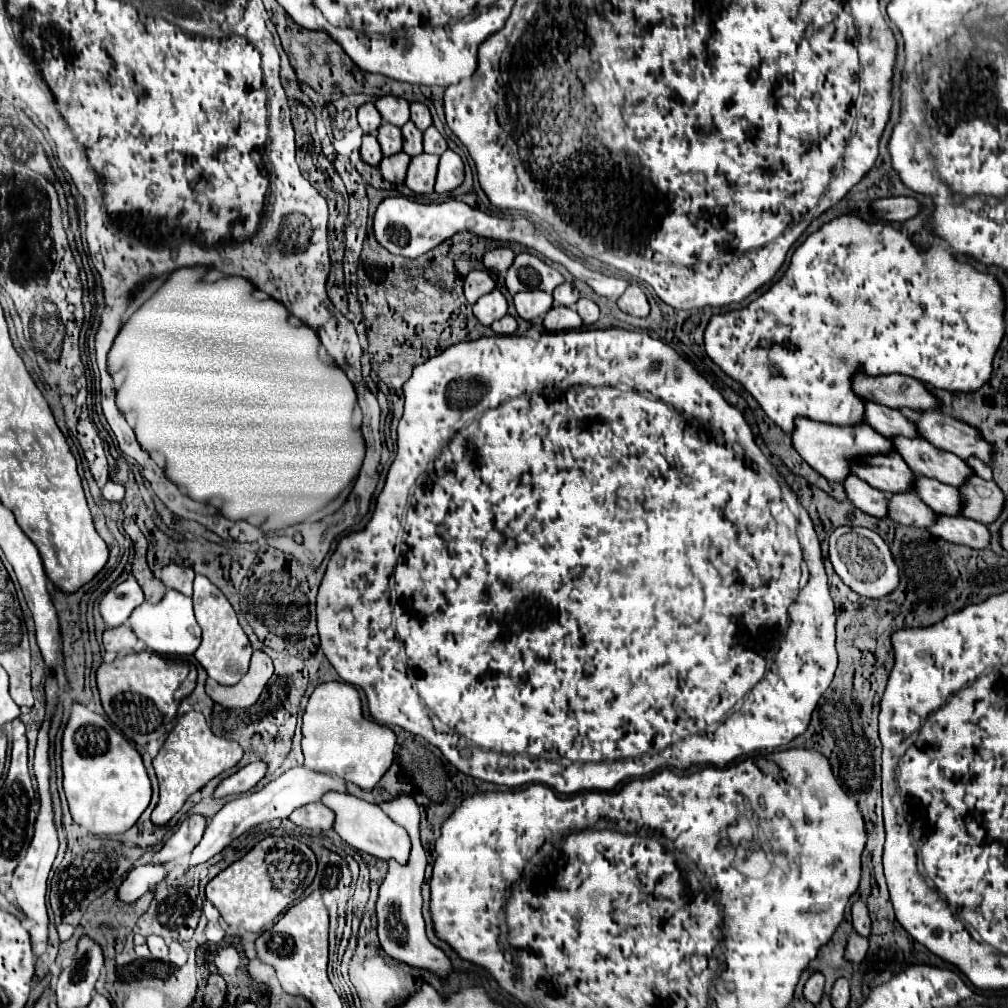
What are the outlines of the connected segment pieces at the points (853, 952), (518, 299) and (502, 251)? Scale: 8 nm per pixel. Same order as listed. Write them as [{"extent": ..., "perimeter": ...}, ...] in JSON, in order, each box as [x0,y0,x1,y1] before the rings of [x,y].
[{"extent":[845,933,869,963],"perimeter":[[[851,933],[847,949],[845,949],[845,959],[849,959],[851,963],[861,963],[865,959],[867,949],[869,949],[869,941],[857,933]]]},{"extent":[513,291,553,321],"perimeter":[[[523,291],[513,295],[513,303],[521,319],[533,321],[537,317],[543,317],[551,309],[553,297],[547,291]]]},{"extent":[483,247,515,277],"perimeter":[[[499,247],[499,249],[493,249],[493,251],[487,251],[485,257],[483,257],[483,265],[497,273],[497,277],[503,277],[507,273],[507,269],[511,267],[515,259],[515,253],[509,249],[509,247]]]}]

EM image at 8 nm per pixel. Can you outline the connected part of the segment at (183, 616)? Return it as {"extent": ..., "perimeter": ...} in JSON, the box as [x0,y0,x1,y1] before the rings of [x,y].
{"extent":[127,589,201,655],"perimeter":[[[169,589],[165,597],[155,605],[147,601],[141,603],[127,619],[127,625],[151,651],[161,655],[193,655],[201,643],[201,627],[195,621],[191,597],[185,597],[173,589]]]}

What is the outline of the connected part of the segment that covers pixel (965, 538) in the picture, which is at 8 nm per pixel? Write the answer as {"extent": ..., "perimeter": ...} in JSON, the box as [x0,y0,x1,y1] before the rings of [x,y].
{"extent":[929,515,991,549],"perimeter":[[[939,515],[937,523],[933,527],[929,527],[929,531],[949,543],[965,545],[971,549],[985,549],[985,547],[989,547],[989,541],[991,541],[991,533],[987,529],[987,525],[967,519],[967,517]]]}

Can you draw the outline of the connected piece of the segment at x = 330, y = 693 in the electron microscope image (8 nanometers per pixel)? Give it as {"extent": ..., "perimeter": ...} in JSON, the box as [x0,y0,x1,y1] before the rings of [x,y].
{"extent":[303,683,395,789],"perimeter":[[[321,683],[309,697],[303,713],[303,755],[305,767],[335,773],[361,789],[373,789],[393,763],[395,733],[387,725],[363,719],[361,699],[349,683]]]}

